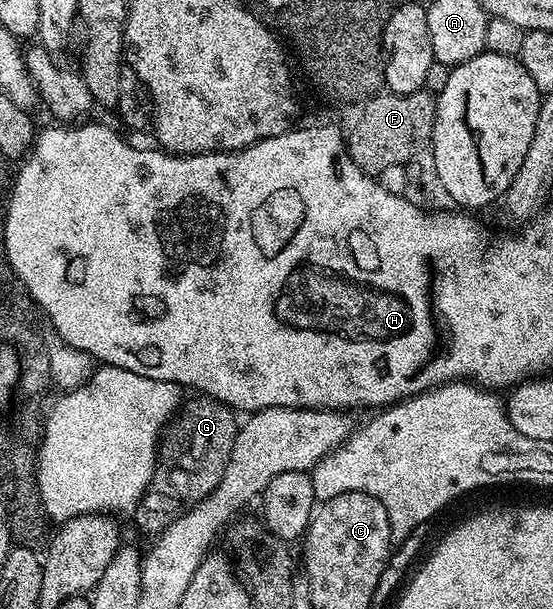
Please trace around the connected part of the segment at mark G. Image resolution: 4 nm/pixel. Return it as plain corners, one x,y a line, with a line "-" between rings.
194,395
183,400
176,416
160,437
160,464
150,486
136,506
138,525
149,535
157,535
187,509
204,500
220,483
224,467
232,455
232,443
240,424
235,410
215,397

